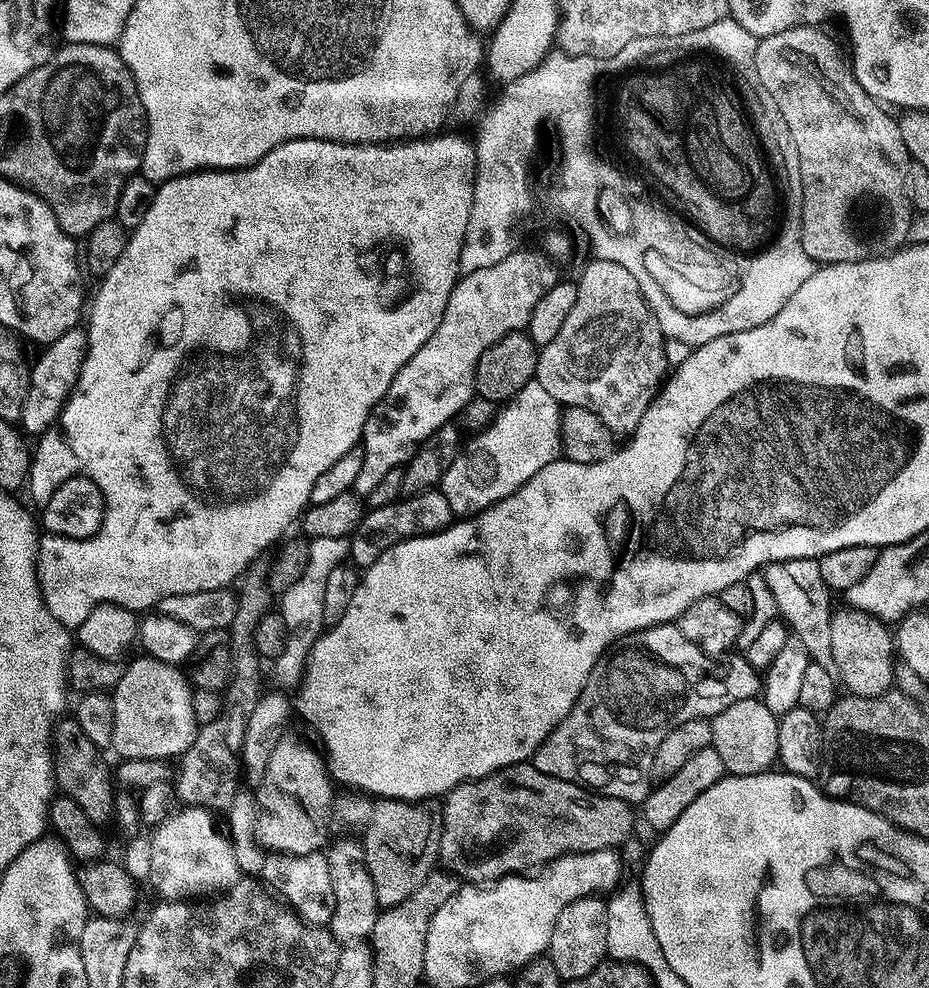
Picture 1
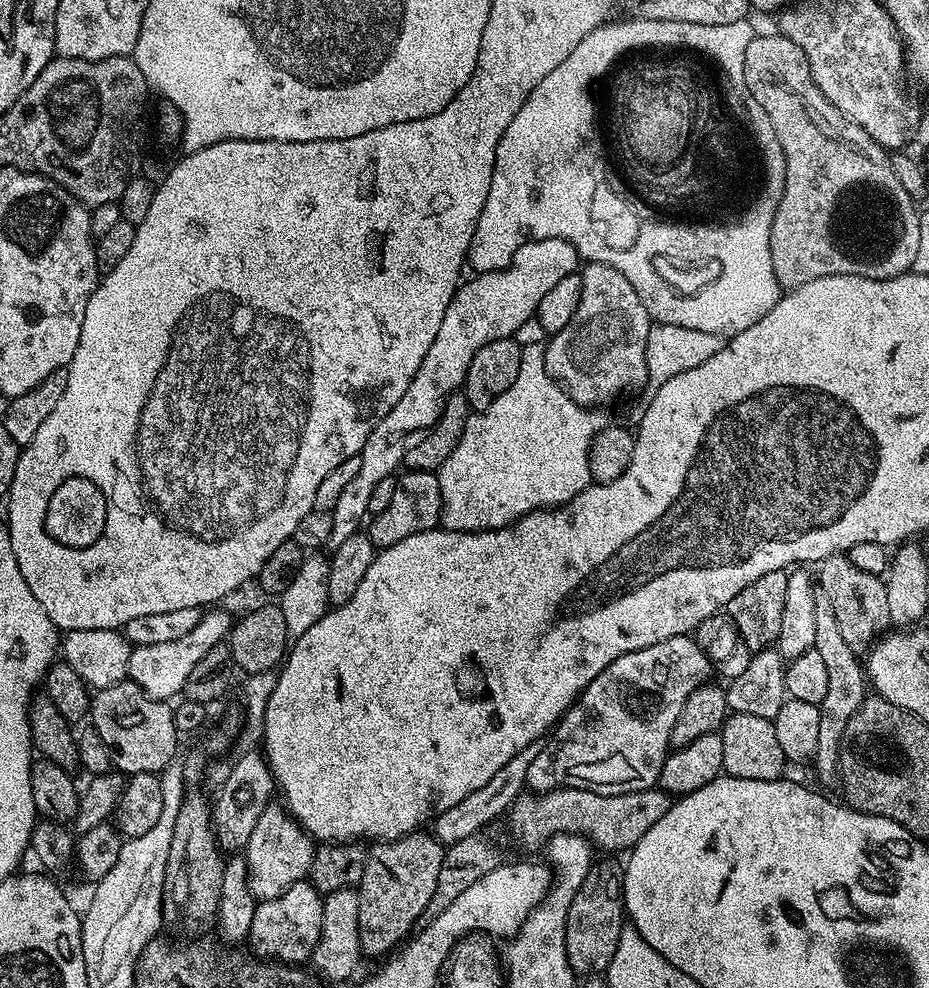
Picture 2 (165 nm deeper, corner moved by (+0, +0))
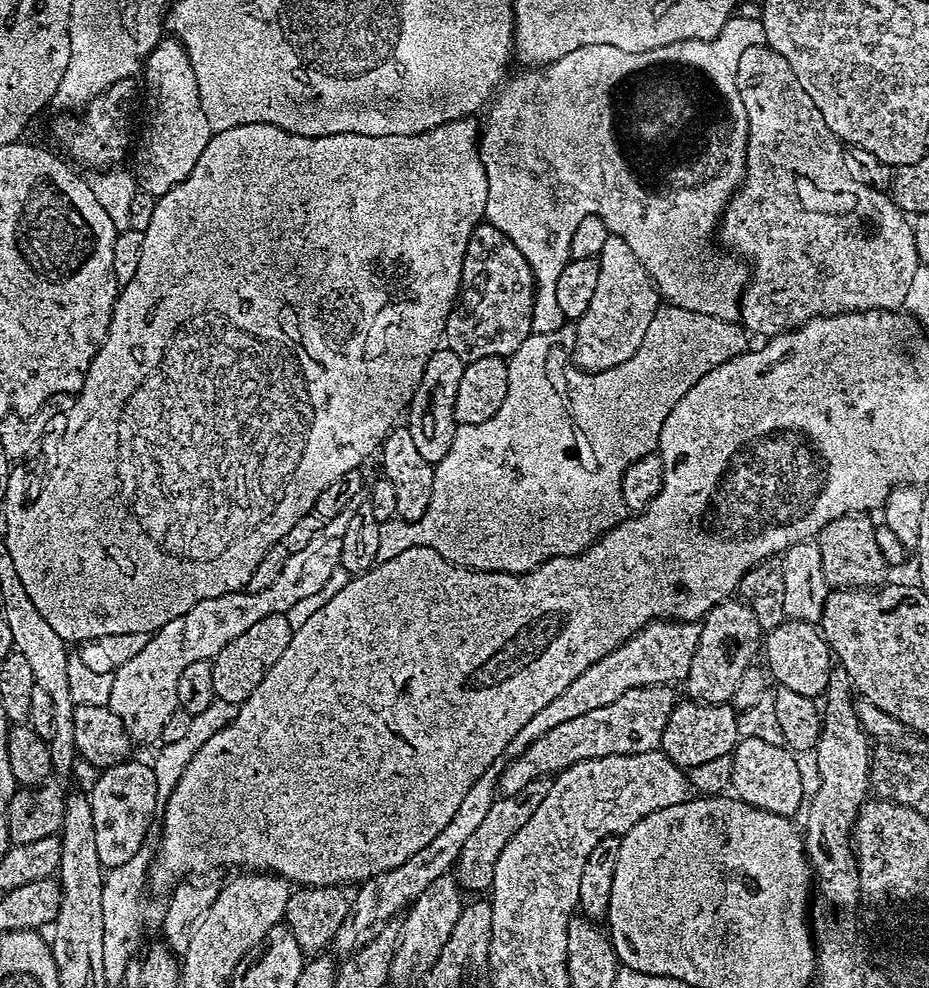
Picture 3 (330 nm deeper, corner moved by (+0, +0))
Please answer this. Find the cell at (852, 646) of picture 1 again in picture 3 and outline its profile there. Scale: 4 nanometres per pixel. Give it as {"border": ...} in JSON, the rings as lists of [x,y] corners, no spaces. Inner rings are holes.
{"border":[[[849,514],[830,522],[820,531],[818,543],[822,550],[822,570],[833,589],[873,589],[889,579],[890,565],[886,558],[882,558],[882,550],[878,550],[876,524],[872,519],[868,514]]]}

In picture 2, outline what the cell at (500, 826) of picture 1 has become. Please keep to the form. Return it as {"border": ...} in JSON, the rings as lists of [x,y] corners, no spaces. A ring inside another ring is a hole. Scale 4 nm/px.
{"border":[[[584,786],[521,794],[510,809],[512,836],[524,848],[543,849],[552,836],[559,832],[572,832],[585,837],[597,849],[605,848],[608,851],[605,853],[624,854],[640,841],[642,834],[646,834],[654,822],[658,822],[658,818],[662,818],[662,814],[666,814],[666,810],[672,808],[673,803],[673,797],[659,786],[615,794],[589,790]]]}

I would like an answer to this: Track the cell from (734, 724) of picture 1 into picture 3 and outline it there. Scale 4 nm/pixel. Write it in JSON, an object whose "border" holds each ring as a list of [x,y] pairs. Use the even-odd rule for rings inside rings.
{"border":[[[743,738],[731,758],[734,762],[731,791],[742,802],[789,818],[795,817],[795,812],[805,807],[802,777],[798,775],[798,762],[791,748],[784,744],[773,746],[759,738]]]}

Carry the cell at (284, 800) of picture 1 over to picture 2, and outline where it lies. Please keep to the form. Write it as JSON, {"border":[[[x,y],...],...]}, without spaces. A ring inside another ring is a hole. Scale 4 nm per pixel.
{"border":[[[279,803],[269,804],[250,833],[250,842],[246,849],[248,881],[257,901],[278,898],[282,890],[290,890],[294,882],[305,879],[310,870],[313,851],[312,837],[301,828],[291,812],[285,810]]]}

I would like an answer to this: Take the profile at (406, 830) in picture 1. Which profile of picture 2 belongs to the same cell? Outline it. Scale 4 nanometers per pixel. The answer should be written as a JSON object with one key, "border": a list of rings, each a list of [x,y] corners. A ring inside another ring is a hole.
{"border":[[[424,830],[400,836],[397,840],[381,840],[368,848],[366,870],[362,870],[358,885],[358,938],[365,957],[387,957],[409,939],[410,933],[421,923],[426,906],[430,906],[445,851],[445,845],[435,835],[428,833],[427,836]]]}

